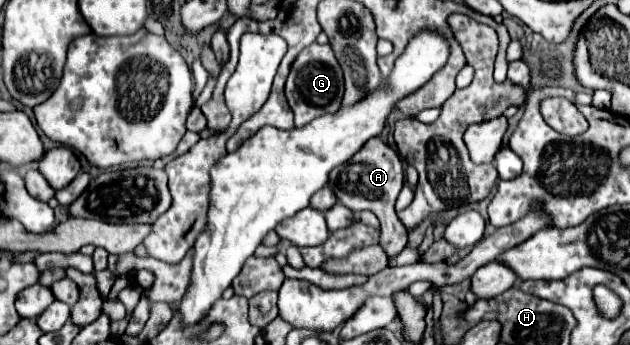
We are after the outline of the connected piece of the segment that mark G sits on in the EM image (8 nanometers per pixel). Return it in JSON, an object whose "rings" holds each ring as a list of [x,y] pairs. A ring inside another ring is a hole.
{"rings":[[[312,44],[308,48],[304,48],[298,58],[294,60],[292,68],[290,68],[290,76],[286,80],[286,98],[290,108],[294,110],[294,122],[296,128],[306,126],[308,122],[312,122],[318,116],[324,114],[334,114],[340,108],[342,102],[342,94],[344,94],[344,78],[342,78],[342,68],[332,52],[332,46],[326,44]]]}

